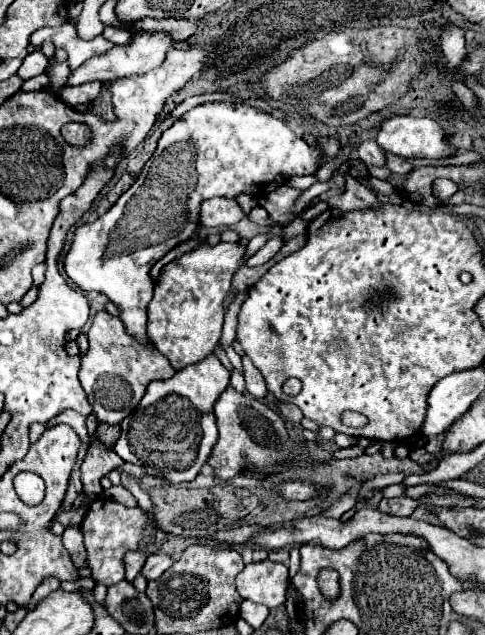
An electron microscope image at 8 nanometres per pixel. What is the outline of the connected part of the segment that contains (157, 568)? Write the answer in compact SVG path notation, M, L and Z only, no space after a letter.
M151 554L141 570L141 574L145 574L149 580L159 578L165 570L169 570L169 566L173 566L175 558L169 554Z

